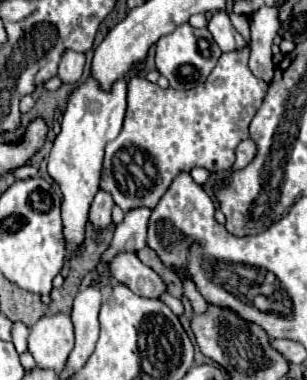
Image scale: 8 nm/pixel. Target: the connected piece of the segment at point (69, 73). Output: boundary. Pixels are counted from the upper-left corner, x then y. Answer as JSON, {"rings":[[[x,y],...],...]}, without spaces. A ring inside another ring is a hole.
{"rings":[[[65,51],[59,63],[59,79],[63,83],[77,83],[85,67],[85,55],[77,51]]]}

